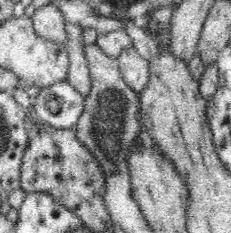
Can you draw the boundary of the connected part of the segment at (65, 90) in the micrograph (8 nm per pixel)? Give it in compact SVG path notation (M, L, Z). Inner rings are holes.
M68 78L44 87L34 99L33 107L40 121L56 129L74 129L83 112L85 99Z

